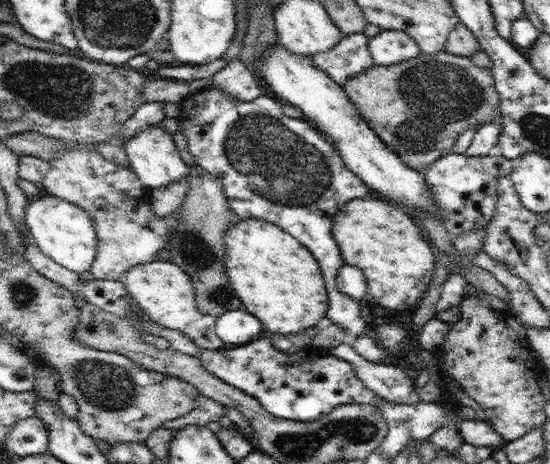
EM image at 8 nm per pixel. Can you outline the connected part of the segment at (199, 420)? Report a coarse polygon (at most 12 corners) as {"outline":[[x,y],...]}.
{"outline":[[200,393],[195,408],[161,426],[183,430],[207,426],[226,416],[227,407]]}

